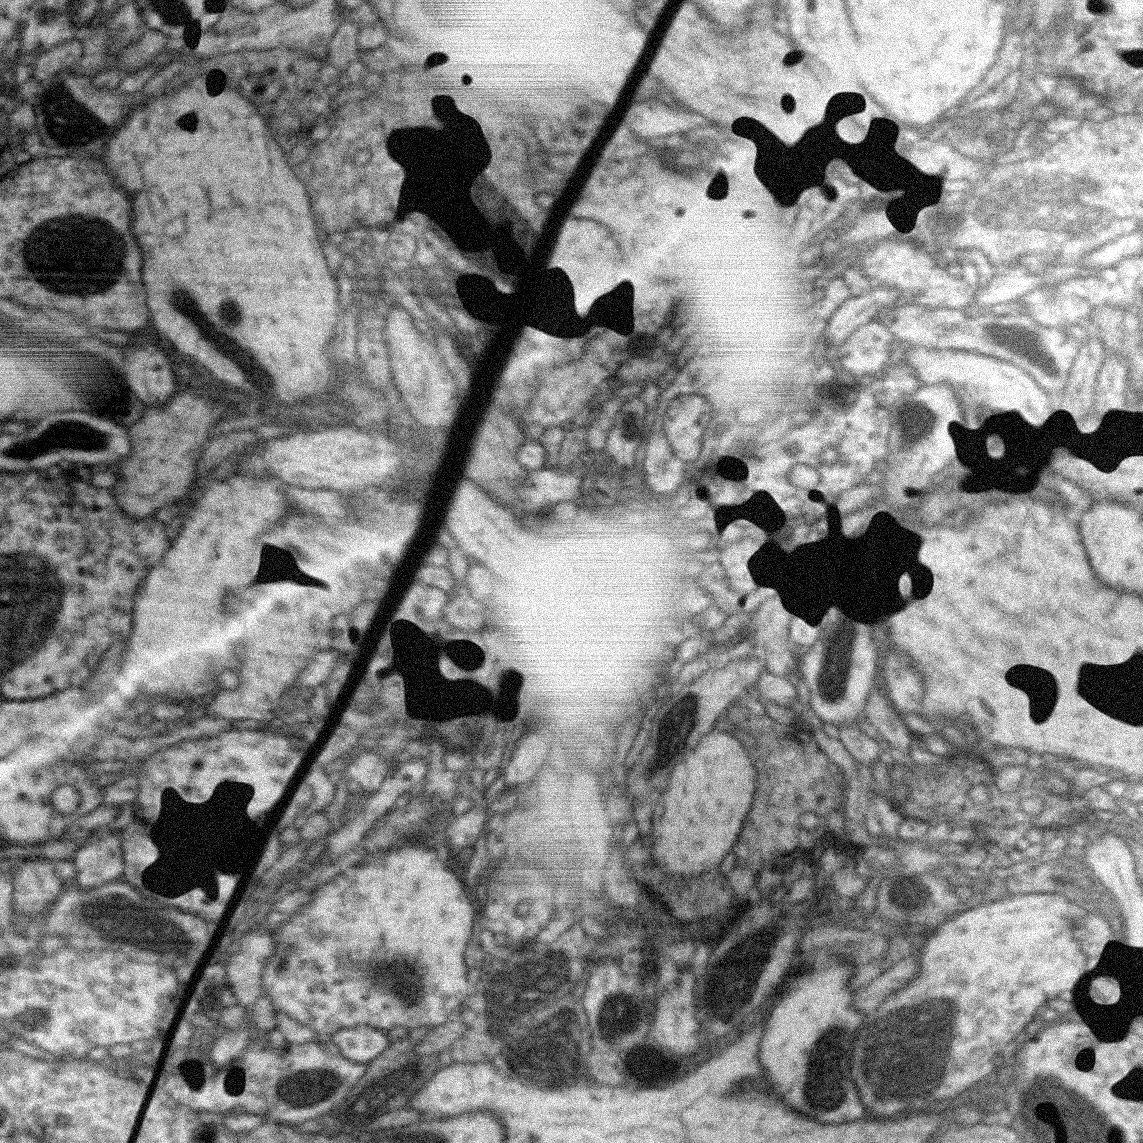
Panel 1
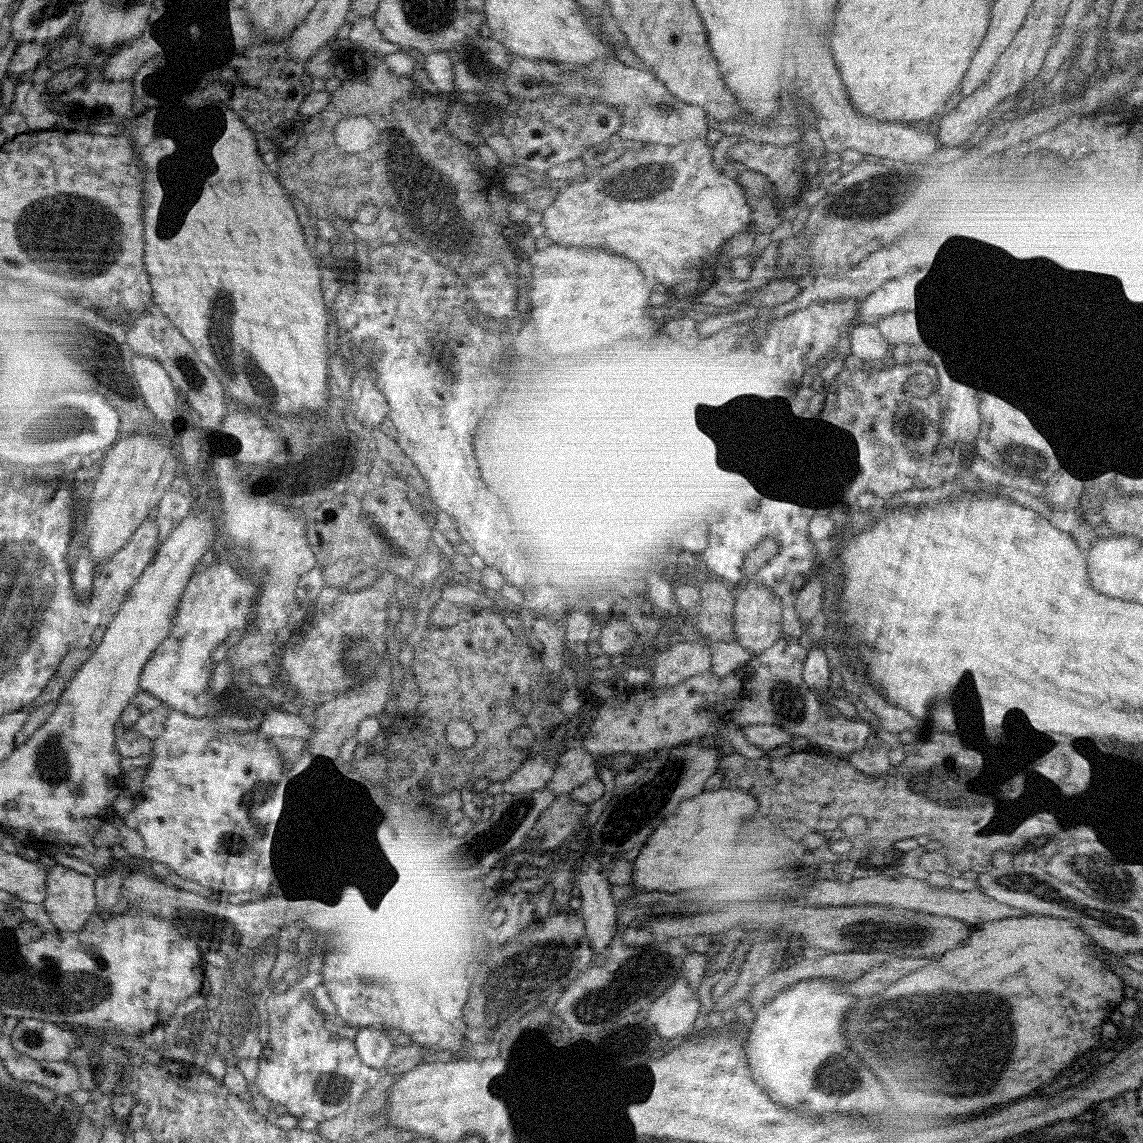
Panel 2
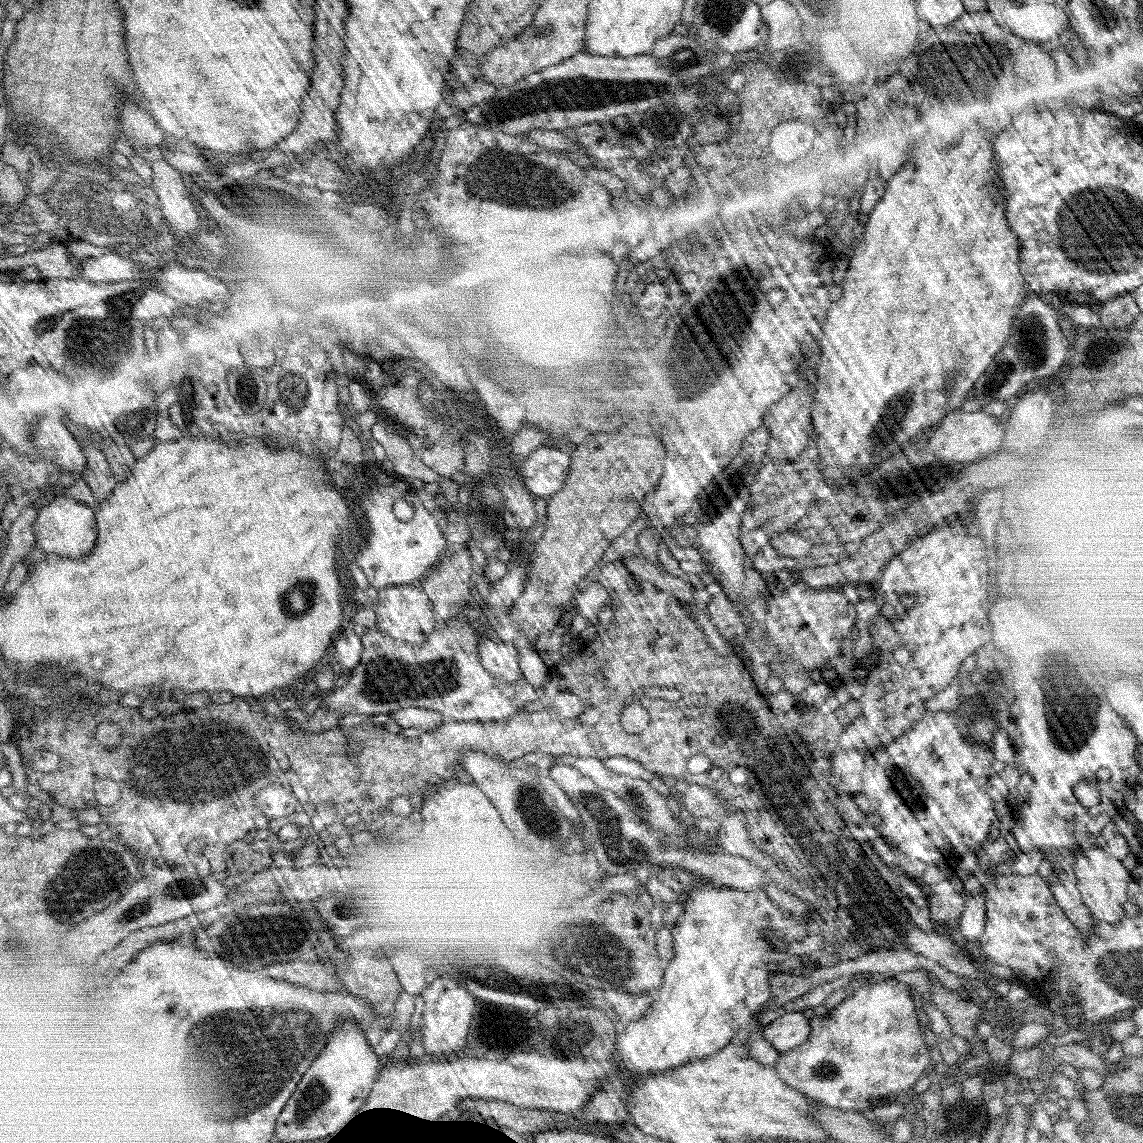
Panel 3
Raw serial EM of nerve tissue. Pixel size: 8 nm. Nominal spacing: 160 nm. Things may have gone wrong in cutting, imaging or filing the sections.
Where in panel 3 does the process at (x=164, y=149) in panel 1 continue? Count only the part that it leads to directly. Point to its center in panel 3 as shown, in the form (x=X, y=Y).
(x=931, y=289)

